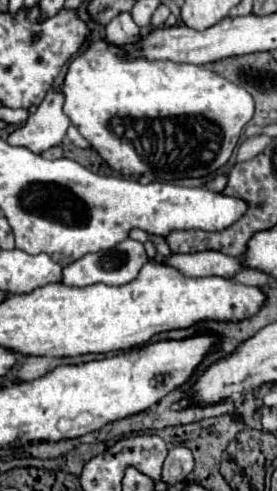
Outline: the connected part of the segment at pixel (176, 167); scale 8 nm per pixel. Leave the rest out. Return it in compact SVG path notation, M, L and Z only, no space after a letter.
M104 39L92 41L70 61L64 77L64 113L78 127L80 135L122 175L150 175L156 181L184 177L206 177L220 169L232 155L244 125L254 115L252 95L210 69L212 63L180 65L174 61L150 61L128 57L128 53Z

